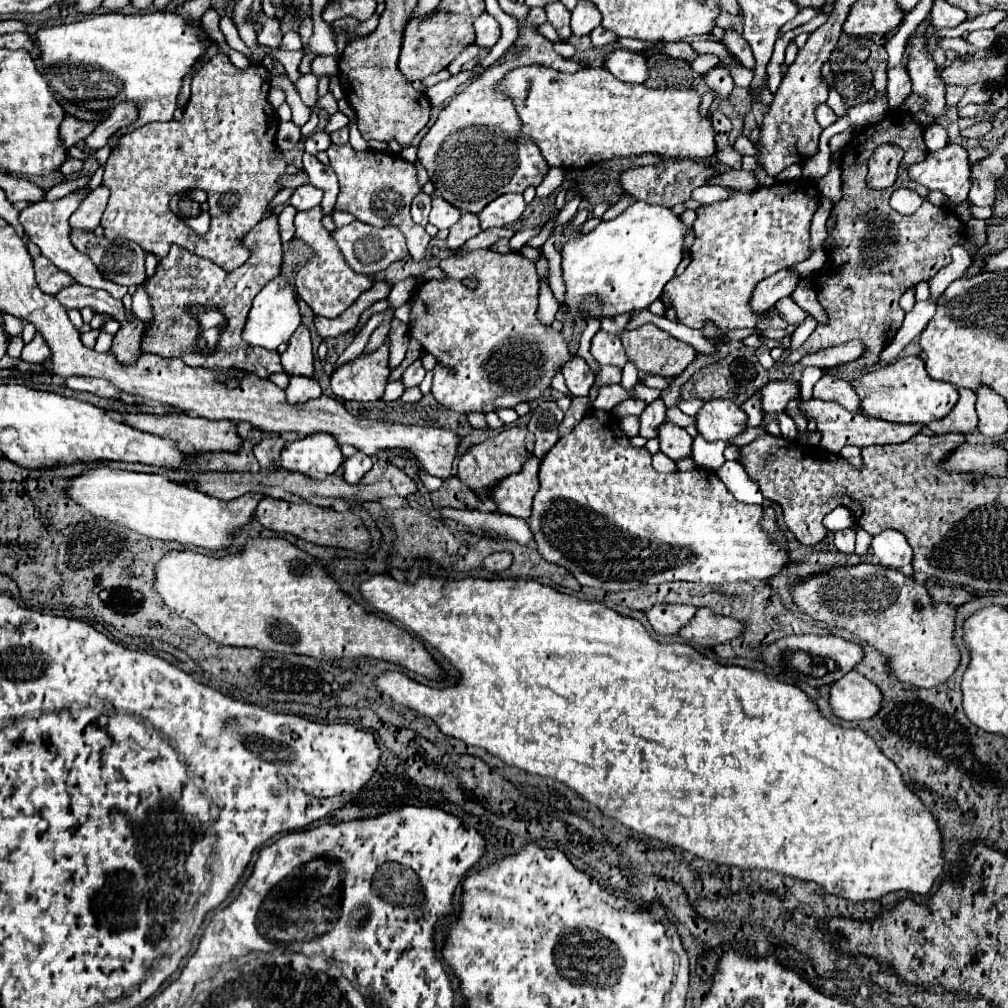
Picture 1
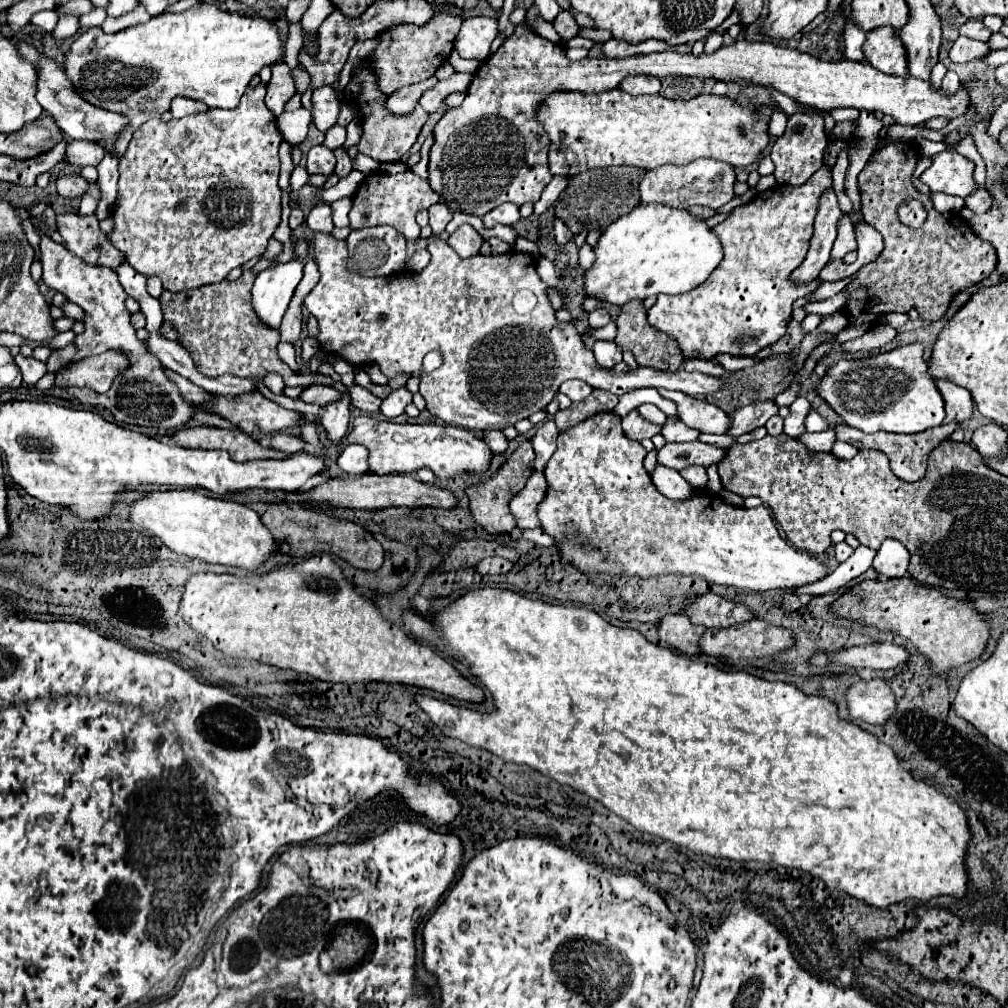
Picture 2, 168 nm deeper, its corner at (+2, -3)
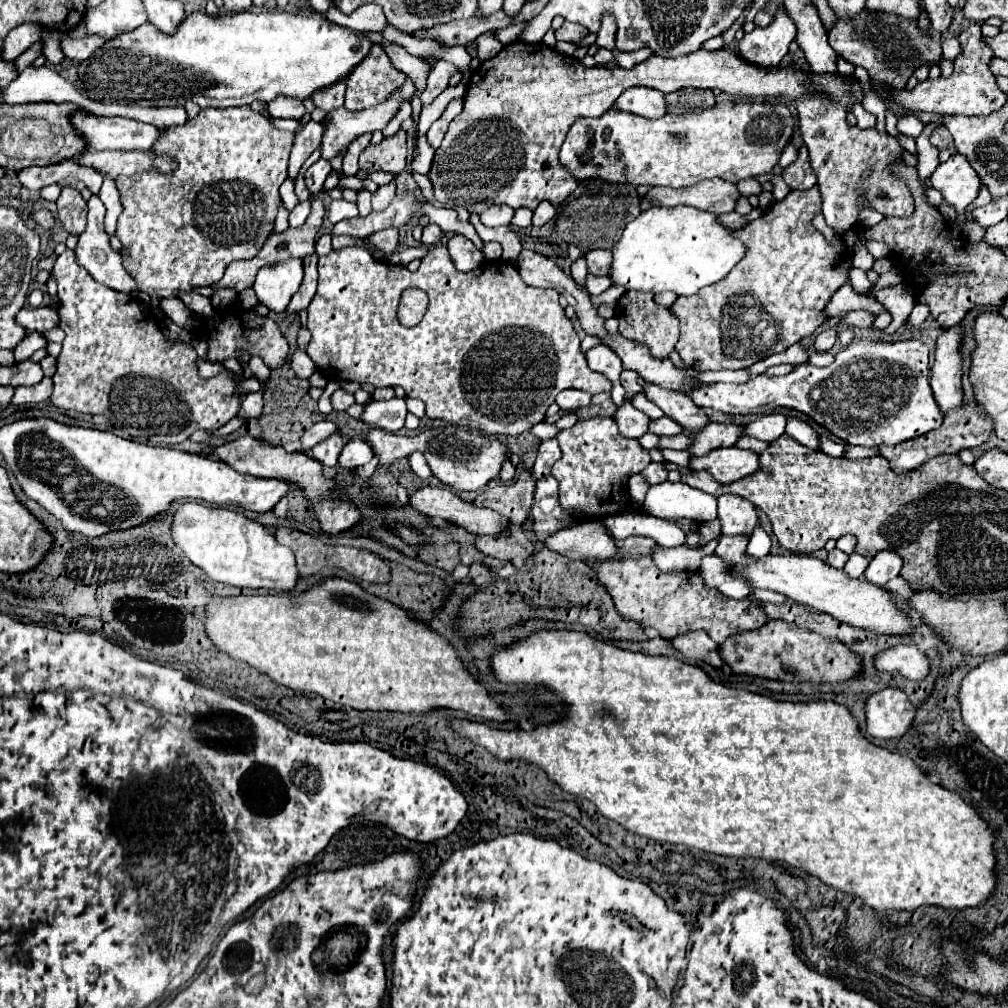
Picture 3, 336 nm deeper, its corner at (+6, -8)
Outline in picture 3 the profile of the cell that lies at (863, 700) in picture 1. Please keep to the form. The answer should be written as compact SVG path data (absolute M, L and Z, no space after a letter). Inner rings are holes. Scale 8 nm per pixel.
M886 688L876 692L866 702L868 734L880 740L904 736L916 718L916 706L908 700L906 692Z

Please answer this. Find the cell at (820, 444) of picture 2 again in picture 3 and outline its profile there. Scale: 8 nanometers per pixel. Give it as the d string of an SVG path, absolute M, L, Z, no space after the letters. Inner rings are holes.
M846 444L846 456L848 458L866 458L866 456L874 456L880 454L878 448L862 448L862 446L848 446Z

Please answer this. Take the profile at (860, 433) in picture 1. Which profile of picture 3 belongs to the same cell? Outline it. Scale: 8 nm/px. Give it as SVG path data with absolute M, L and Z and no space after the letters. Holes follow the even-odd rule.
M978 402L972 404L962 404L960 408L954 408L952 412L946 412L944 416L944 422L940 428L916 438L916 440L906 440L904 444L896 444L896 446L880 446L880 452L884 458L890 460L892 468L898 472L898 474L904 474L904 472L910 472L914 468L918 468L920 464L924 464L926 460L934 458L934 456L940 456L940 454L958 454L960 450L964 448L976 448L976 446L982 446L988 442L990 434L994 432L992 428L992 418L984 412L984 408L978 406Z

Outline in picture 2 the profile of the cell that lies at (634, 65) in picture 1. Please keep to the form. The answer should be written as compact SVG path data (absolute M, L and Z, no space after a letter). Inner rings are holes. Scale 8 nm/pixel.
M628 75L628 79L620 83L620 89L630 95L656 95L660 91L660 79L652 79L652 75Z

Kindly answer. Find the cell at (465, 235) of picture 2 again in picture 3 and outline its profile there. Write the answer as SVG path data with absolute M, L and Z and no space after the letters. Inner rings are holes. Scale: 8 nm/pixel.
M456 234L456 236L450 238L448 252L450 252L450 258L452 258L454 266L460 272L472 272L484 260L484 254L466 236L460 236L460 234Z

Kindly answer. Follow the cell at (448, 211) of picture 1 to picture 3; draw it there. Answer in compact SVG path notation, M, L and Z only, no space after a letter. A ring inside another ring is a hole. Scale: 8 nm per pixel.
M436 224L424 226L424 232L422 232L422 244L424 244L424 246L434 246L434 244L438 244L440 240L442 240L442 230L440 230L440 226L436 226Z

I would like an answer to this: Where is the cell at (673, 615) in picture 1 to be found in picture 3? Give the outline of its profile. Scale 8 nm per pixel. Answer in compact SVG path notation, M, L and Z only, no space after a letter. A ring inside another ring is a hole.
M702 630L678 636L676 640L672 640L672 646L678 652L682 652L686 658L706 662L706 664L710 664L714 668L724 666L724 660L720 656L720 646Z

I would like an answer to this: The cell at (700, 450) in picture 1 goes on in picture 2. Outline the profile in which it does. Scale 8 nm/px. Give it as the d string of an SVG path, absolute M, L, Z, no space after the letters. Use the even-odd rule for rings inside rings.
M666 423L662 427L662 435L666 441L696 441L700 437L698 431L686 427L684 423Z

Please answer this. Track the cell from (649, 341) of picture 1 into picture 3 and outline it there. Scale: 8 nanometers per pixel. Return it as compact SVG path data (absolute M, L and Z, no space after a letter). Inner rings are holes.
M626 292L616 304L616 318L620 322L620 334L624 338L646 344L652 356L656 358L668 358L668 354L674 350L678 342L680 328L678 328L676 314L672 312L672 308L656 304L652 292Z

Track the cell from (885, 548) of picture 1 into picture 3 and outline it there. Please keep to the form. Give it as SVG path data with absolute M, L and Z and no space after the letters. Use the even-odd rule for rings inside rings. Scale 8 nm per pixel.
M882 550L872 558L864 576L868 582L884 586L888 580L896 578L900 574L900 570L902 570L902 558L896 552Z

